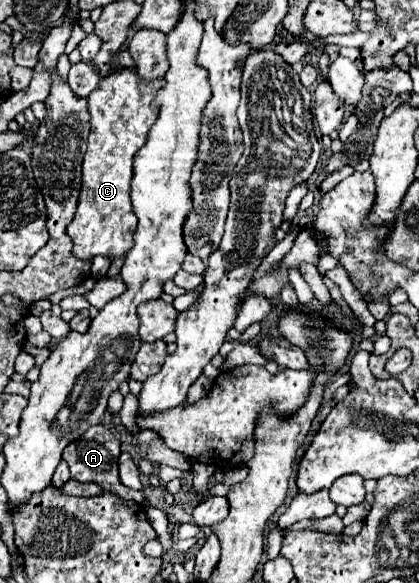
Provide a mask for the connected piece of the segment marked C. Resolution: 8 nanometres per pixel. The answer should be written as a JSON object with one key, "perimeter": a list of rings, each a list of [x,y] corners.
{"perimeter":[[[122,68],[102,78],[98,88],[86,98],[90,112],[90,136],[82,164],[78,210],[68,226],[76,258],[92,260],[98,254],[116,258],[134,246],[132,236],[138,222],[130,202],[132,158],[146,144],[148,132],[158,118],[158,108],[152,102],[162,86],[164,78],[146,82],[134,68]]]}

